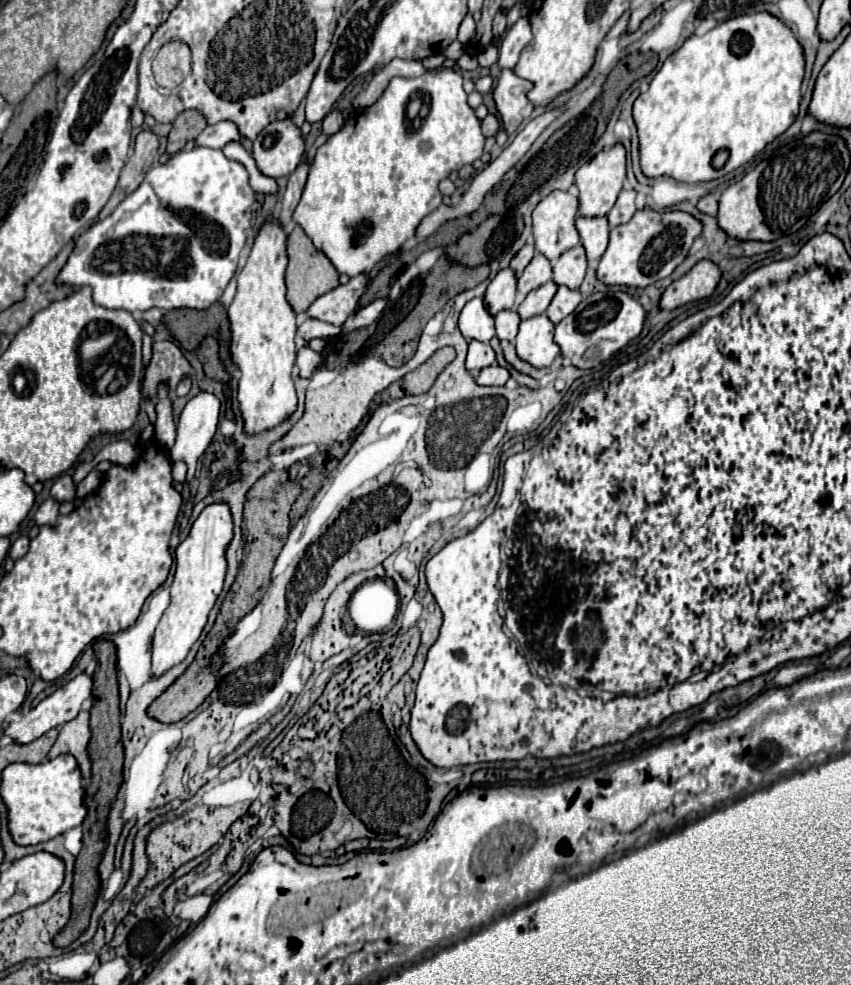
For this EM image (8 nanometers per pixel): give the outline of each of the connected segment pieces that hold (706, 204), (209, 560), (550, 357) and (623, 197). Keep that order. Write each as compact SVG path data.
M708 194L708 196L704 196L704 198L700 198L700 200L696 202L696 208L698 208L702 214L714 216L716 210L718 210L718 198L716 198L714 194Z
M214 502L206 506L194 524L190 526L190 532L186 540L182 540L176 548L176 574L174 582L170 586L172 602L166 608L162 620L156 626L154 640L152 640L152 676L160 676L172 666L180 664L194 642L200 638L208 614L222 592L224 576L226 576L226 548L232 542L232 514L230 506L226 502Z
M546 314L522 320L514 344L518 358L534 368L550 366L560 354L560 348L554 344L552 336L554 324L548 320Z
M622 190L618 194L616 204L608 212L608 224L610 226L620 226L620 224L628 222L634 216L634 212L636 212L634 200L636 200L636 192L634 190Z

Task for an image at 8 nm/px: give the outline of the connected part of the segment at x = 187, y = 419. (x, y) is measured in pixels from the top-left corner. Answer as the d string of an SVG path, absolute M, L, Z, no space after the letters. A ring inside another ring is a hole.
M200 392L194 396L180 414L176 444L170 450L170 458L184 460L188 464L186 483L195 475L196 460L204 454L208 444L212 442L218 426L220 402L214 394Z

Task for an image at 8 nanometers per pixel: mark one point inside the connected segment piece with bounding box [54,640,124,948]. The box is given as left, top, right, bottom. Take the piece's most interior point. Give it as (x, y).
(106, 750)

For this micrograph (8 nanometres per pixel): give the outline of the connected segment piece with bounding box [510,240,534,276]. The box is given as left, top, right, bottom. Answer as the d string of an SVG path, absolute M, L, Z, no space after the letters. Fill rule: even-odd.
M532 240L512 258L512 262L510 262L510 268L520 276L522 272L524 272L524 268L528 266L528 262L532 260L532 256L534 256L534 244L532 244Z

